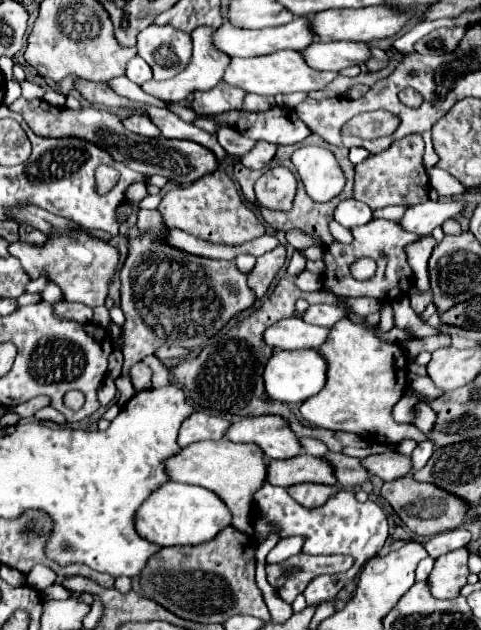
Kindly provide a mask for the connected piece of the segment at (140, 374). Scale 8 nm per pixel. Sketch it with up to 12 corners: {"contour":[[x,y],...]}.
{"contour":[[143,362],[131,368],[135,392],[151,388],[151,368]]}

